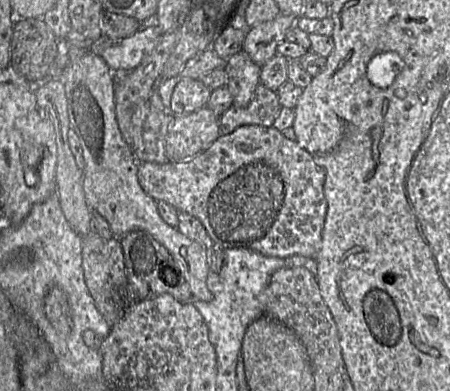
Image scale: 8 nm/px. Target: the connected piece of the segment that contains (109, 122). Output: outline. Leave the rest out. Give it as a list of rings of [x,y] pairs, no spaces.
[[[87,52],[79,59],[72,60],[63,70],[59,80],[63,83],[68,105],[70,128],[73,129],[82,146],[85,162],[83,170],[83,190],[85,200],[93,212],[103,216],[110,225],[116,238],[122,238],[133,230],[142,230],[149,233],[155,240],[164,246],[189,284],[193,299],[209,302],[213,294],[208,289],[206,281],[210,272],[208,251],[199,243],[182,234],[177,228],[169,226],[159,215],[157,201],[150,197],[139,184],[139,161],[130,145],[124,140],[117,123],[115,112],[116,76],[104,59],[93,52]]]

